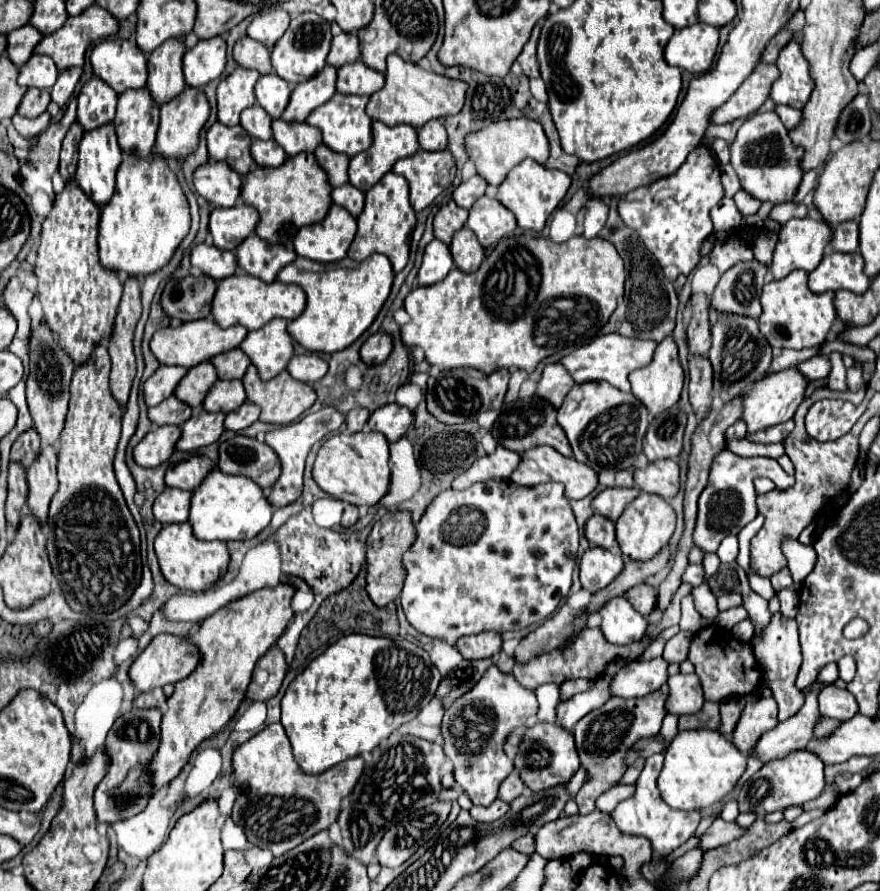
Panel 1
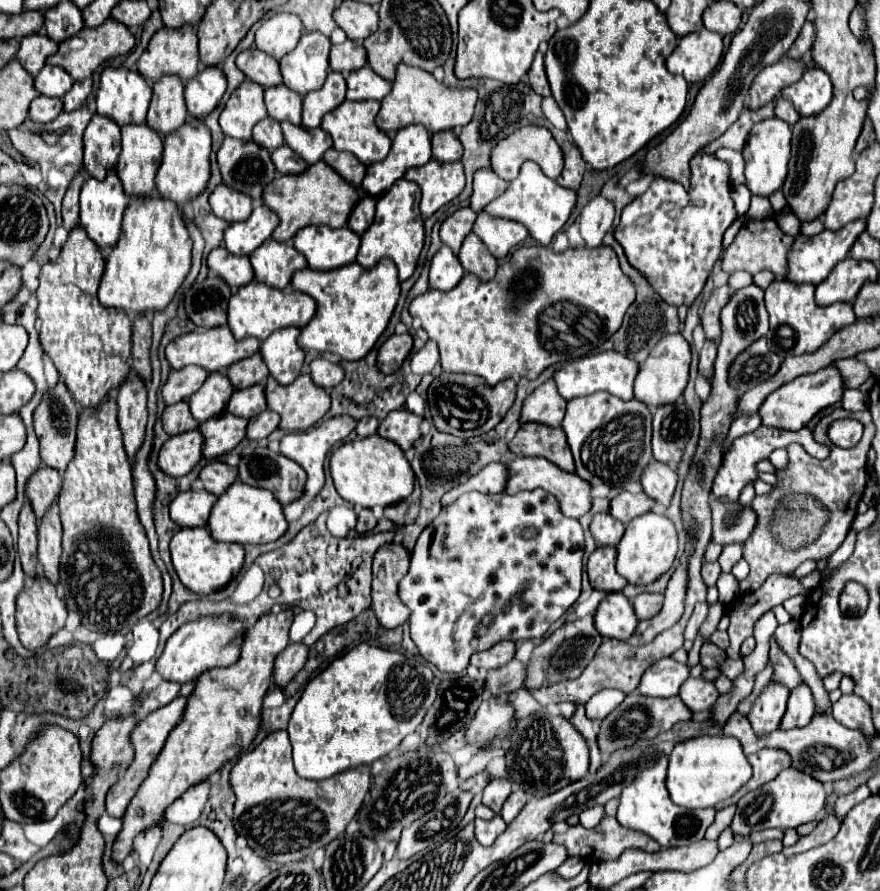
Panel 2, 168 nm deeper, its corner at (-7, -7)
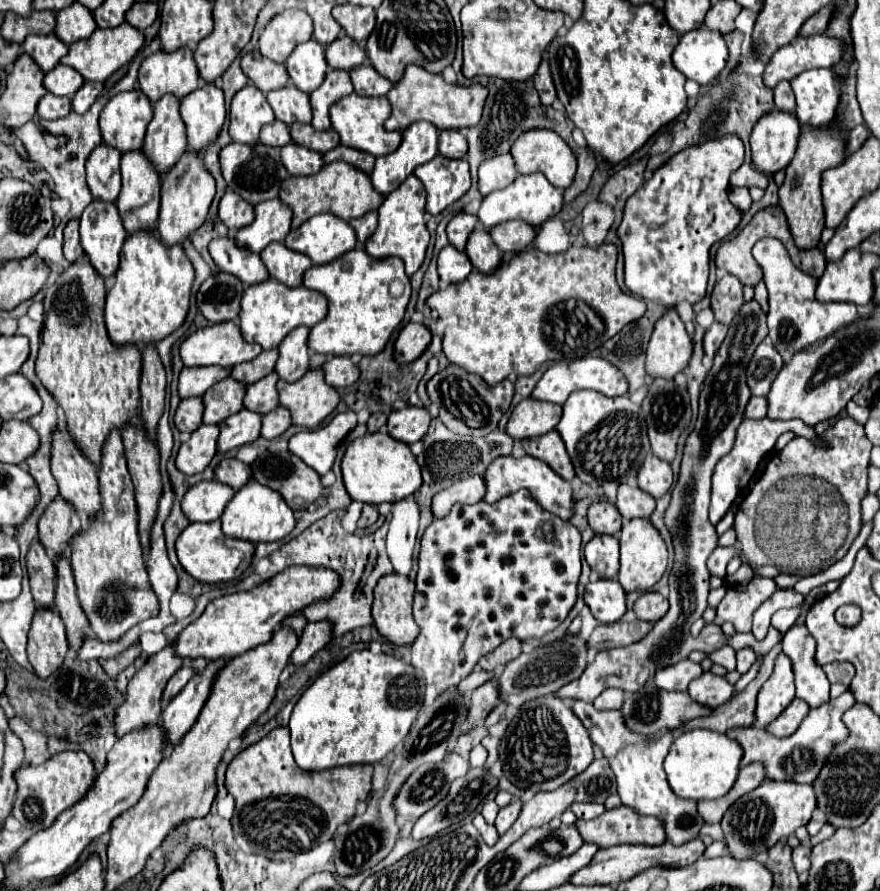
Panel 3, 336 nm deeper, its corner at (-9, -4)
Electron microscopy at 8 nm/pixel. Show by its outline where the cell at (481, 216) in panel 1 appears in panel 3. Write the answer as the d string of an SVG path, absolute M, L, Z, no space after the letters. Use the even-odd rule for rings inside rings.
M508 221L490 229L490 235L500 251L520 251L534 241L536 229L526 221Z

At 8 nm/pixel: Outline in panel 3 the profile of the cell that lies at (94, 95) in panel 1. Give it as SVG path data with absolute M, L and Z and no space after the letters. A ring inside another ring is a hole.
M100 145L86 161L86 183L94 199L114 203L120 193L120 153L108 145Z

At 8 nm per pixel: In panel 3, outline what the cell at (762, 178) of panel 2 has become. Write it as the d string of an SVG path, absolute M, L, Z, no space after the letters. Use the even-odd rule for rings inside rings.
M778 109L758 119L750 135L754 167L766 175L774 175L784 169L794 157L800 137L800 123L794 113L782 113Z

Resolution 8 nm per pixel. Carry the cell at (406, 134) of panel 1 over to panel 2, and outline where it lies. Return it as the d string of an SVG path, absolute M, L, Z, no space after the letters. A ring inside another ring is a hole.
M404 126L392 138L392 148L382 162L366 168L362 190L370 196L380 196L404 176L408 168L426 164L432 158L430 132L424 126Z

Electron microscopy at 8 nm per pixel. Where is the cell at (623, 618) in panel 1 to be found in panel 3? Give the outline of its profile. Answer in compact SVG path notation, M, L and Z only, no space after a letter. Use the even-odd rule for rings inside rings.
M590 581L584 587L584 601L600 623L614 623L626 613L626 593L618 581Z

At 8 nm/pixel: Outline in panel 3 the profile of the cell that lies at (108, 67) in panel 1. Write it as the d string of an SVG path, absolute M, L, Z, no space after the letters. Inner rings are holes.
M140 89L118 93L100 113L102 141L122 155L142 147L146 127L152 121L152 103Z

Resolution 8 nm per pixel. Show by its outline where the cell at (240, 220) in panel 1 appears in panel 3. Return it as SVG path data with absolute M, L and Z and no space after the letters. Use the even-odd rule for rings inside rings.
M280 199L256 205L256 221L236 233L238 247L260 253L274 241L284 241L292 223L292 211Z

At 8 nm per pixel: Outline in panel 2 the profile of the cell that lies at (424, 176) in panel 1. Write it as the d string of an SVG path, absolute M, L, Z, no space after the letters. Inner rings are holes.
M430 160L420 168L410 168L404 174L406 180L416 182L422 190L420 212L424 218L432 216L438 208L448 204L464 190L464 168L462 162L440 162Z

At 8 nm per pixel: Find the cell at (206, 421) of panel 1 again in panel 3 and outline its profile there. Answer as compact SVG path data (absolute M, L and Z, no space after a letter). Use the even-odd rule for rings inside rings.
M242 409L240 413L228 417L224 423L220 423L220 439L218 439L218 451L226 453L230 449L238 449L242 445L248 445L260 437L260 425L262 415Z

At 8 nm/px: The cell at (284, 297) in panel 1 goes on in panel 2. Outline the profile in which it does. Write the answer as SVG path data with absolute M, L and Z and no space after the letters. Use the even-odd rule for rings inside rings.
M252 280L250 284L238 288L232 294L232 300L228 302L228 328L238 340L254 336L260 342L264 342L278 328L286 328L286 326L304 328L312 320L314 312L316 312L316 302L308 294L296 292L296 290L284 292Z

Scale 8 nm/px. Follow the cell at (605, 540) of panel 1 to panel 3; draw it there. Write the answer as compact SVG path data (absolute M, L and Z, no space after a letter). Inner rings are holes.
M596 501L588 509L588 521L594 533L606 533L606 535L616 535L620 533L622 527L622 515L618 513L616 505L610 501Z

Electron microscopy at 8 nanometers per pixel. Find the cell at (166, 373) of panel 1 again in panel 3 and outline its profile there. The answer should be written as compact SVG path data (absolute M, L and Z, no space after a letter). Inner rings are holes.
M184 367L178 381L180 397L202 397L212 385L230 375L224 367Z

